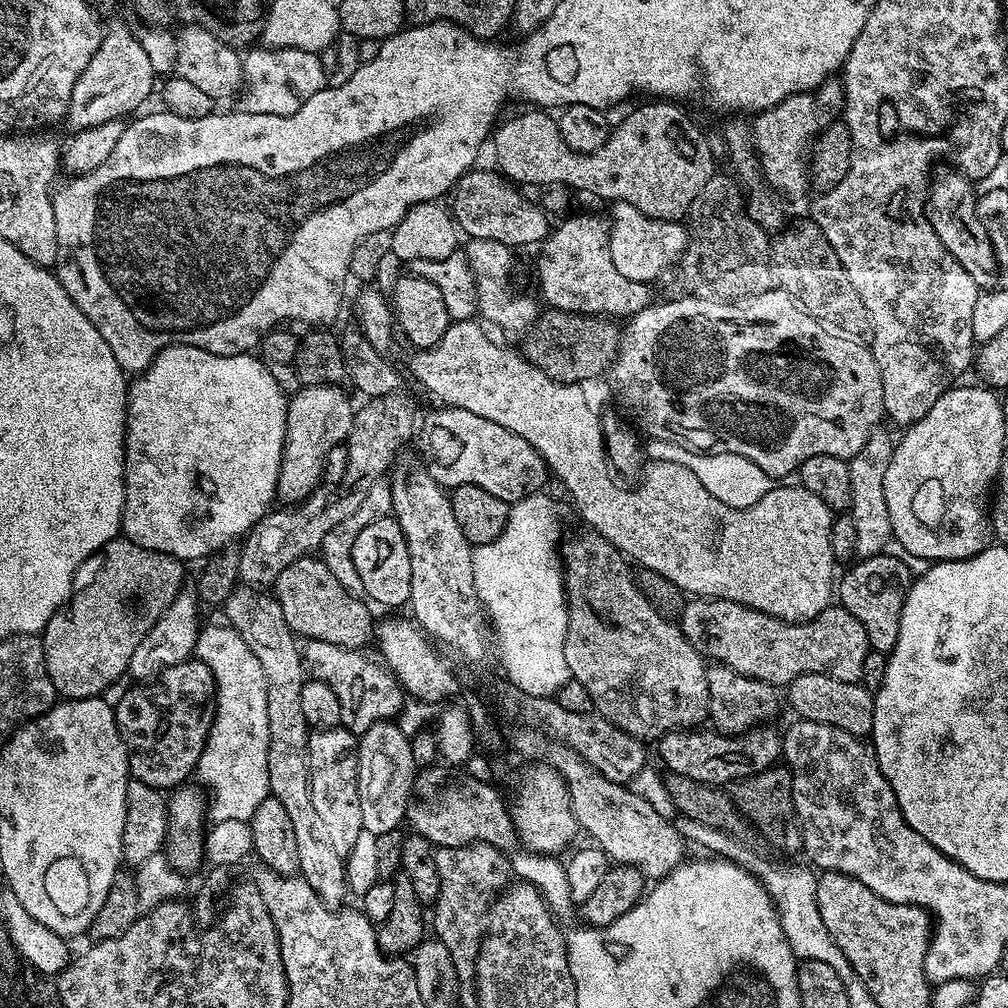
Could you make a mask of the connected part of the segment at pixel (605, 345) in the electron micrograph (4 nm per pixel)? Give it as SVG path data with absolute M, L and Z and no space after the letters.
M549 307L541 311L536 321L523 333L522 355L559 384L583 385L583 380L592 380L611 369L620 349L621 329L615 319L606 316L586 316L582 312L564 312Z

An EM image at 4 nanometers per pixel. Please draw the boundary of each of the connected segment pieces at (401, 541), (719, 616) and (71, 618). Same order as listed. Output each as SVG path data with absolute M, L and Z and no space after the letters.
M385 514L381 520L369 519L368 525L362 530L362 534L358 534L358 538L354 538L352 557L354 558L354 566L358 570L358 578L362 578L363 595L373 605L381 604L384 608L400 608L403 604L405 607L409 603L410 578L412 577L410 574L410 550L402 532L402 526L395 518Z
M692 598L680 611L678 623L690 646L694 646L694 650L698 650L705 661L725 664L727 668L738 674L752 676L755 680L777 686L786 686L802 674L815 672L855 684L861 679L860 675L866 672L870 653L866 630L862 630L862 622L858 622L854 614L839 606L825 608L822 614L818 614L814 620L808 620L805 624L790 624L787 620L768 616L765 612L748 608L738 602Z
M127 538L111 540L102 546L90 558L78 566L72 583L72 594L67 605L55 612L43 630L44 657L50 682L54 682L57 693L64 700L90 700L104 694L104 691L128 672L130 654L142 638L162 618L162 614L174 602L177 593L182 590L184 582L185 561L165 552L155 552L143 548Z

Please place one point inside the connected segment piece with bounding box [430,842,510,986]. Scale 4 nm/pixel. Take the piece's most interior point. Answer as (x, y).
(471, 877)

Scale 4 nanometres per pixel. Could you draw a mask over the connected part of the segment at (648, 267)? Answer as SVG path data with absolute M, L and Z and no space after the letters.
M621 200L611 205L610 219L610 258L624 278L632 278L638 284L647 285L656 282L666 267L673 266L683 254L688 233L683 223L674 220L655 220L642 210L630 206Z

